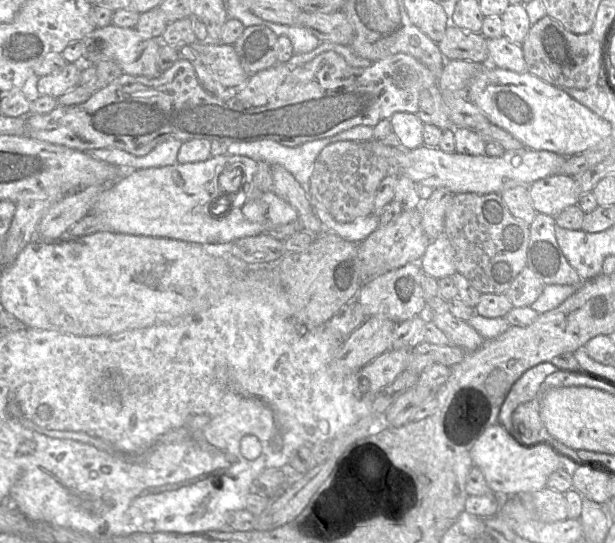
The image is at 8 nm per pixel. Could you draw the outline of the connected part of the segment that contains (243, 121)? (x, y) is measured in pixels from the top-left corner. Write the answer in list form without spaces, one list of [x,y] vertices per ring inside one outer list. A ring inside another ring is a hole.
[[[325,51],[295,68],[288,68],[277,62],[270,68],[260,70],[249,76],[234,97],[223,100],[203,88],[190,61],[178,60],[158,77],[123,73],[94,92],[83,103],[58,105],[47,114],[29,113],[26,116],[25,135],[83,152],[92,149],[120,149],[135,156],[144,156],[161,142],[170,139],[182,142],[208,139],[229,143],[272,139],[282,145],[296,147],[309,141],[335,136],[358,125],[374,127],[379,121],[390,119],[396,112],[417,114],[421,92],[437,83],[436,75],[413,56],[405,53],[375,61],[368,67],[355,68],[335,51]]]

